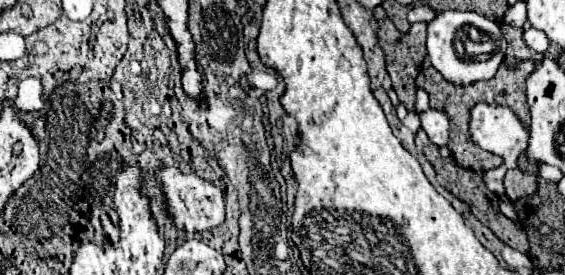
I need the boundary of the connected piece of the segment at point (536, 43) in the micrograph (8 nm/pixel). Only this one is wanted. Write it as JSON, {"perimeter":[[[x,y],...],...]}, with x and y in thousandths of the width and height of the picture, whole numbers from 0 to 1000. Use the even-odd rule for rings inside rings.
{"perimeter":[[[947,102],[929,109],[929,116],[926,116],[926,145],[929,145],[929,160],[933,160],[940,182],[958,189],[958,196],[972,175],[972,145],[968,145],[968,131],[965,131],[958,109],[947,109]]]}

